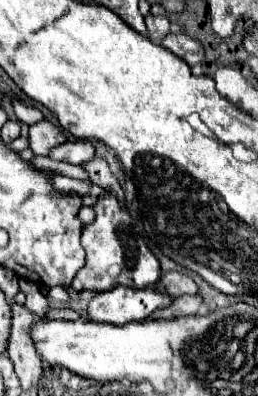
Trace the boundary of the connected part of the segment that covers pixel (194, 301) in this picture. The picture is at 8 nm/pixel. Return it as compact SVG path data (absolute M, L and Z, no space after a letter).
M194 294L194 296L180 296L174 298L174 302L162 310L162 312L154 312L152 318L178 318L178 316L188 316L188 314L198 314L202 308L202 296Z

